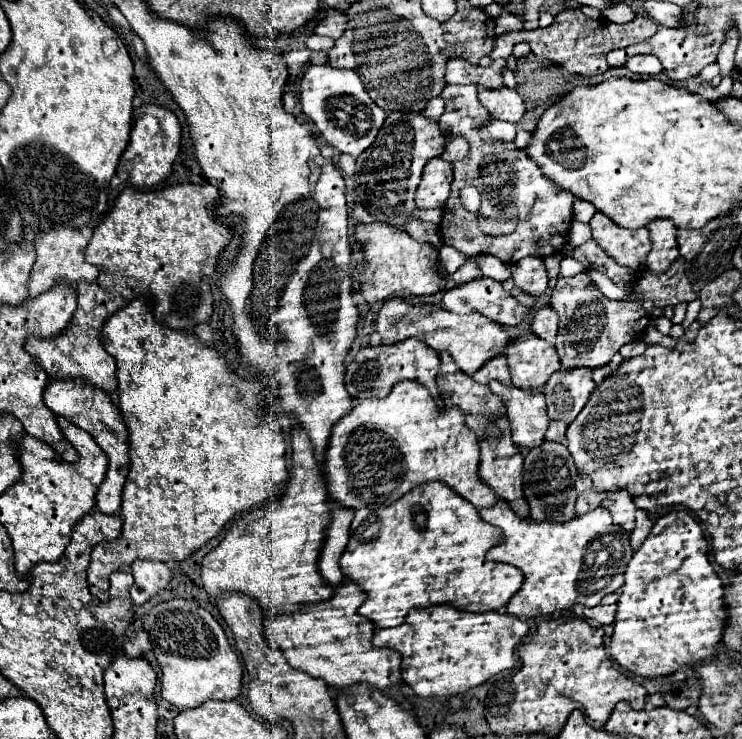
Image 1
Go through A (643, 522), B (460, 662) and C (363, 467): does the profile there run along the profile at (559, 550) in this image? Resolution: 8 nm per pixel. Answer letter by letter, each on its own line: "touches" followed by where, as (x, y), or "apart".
A: touches (630, 542)
B: touches (516, 615)
C: touches (489, 505)

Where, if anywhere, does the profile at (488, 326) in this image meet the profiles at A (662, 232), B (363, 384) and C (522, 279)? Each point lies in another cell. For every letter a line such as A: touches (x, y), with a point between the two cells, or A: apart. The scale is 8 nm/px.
A: apart
B: touches (413, 337)
C: apart

